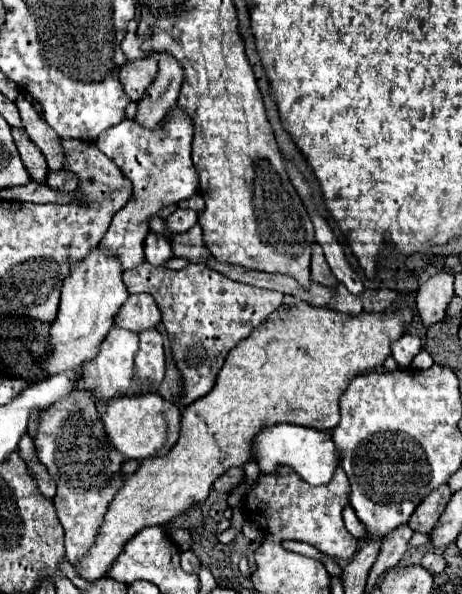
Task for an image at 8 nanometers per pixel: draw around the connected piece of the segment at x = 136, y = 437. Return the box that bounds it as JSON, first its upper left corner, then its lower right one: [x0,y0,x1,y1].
[101,393,181,459]

